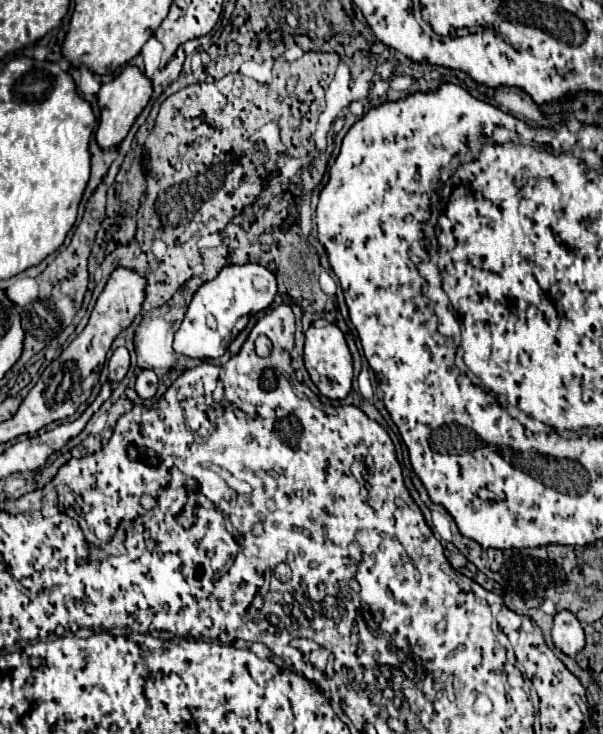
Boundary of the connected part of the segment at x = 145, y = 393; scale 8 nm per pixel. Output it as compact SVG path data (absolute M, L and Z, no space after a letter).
M146 369L146 371L140 371L138 377L136 377L136 393L142 397L142 399L150 399L156 395L156 389L158 389L158 377L154 371Z

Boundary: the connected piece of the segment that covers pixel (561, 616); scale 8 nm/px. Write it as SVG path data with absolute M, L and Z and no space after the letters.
M560 611L554 617L552 639L554 639L554 645L562 649L568 657L576 657L586 645L584 629L576 619L576 615L572 615L570 611Z

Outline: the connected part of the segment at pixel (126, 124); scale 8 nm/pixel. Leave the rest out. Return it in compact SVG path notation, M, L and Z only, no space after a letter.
M126 65L120 75L116 75L112 81L108 81L100 87L100 91L98 91L100 127L96 131L96 141L100 143L102 149L122 143L122 139L128 135L130 127L134 125L136 117L148 105L150 97L152 97L152 81L136 65Z

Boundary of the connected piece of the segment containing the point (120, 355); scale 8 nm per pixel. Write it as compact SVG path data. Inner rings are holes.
M118 347L116 351L114 351L114 355L112 355L112 359L110 359L110 363L108 363L108 367L110 367L110 383L114 381L114 379L122 379L125 377L129 368L130 368L131 360L130 353L126 347Z

